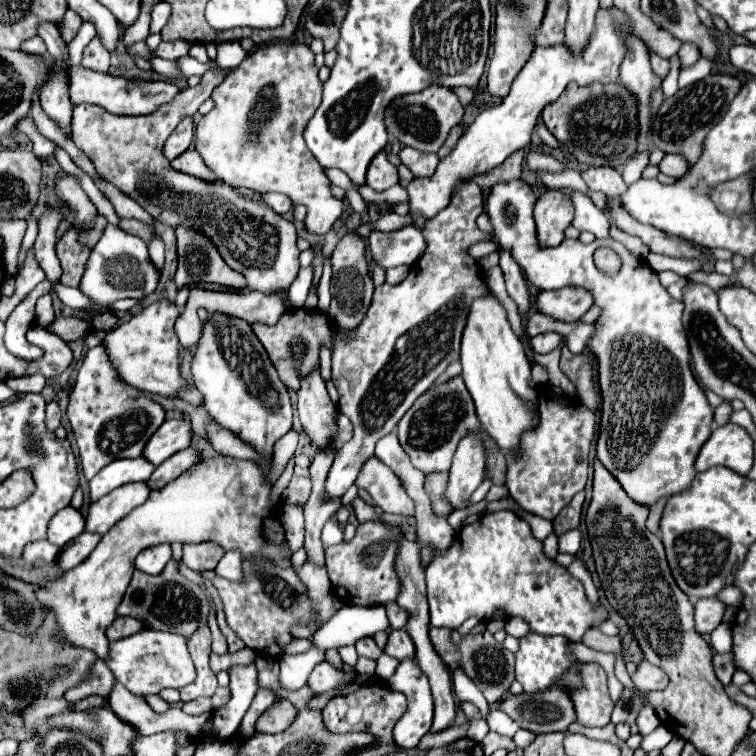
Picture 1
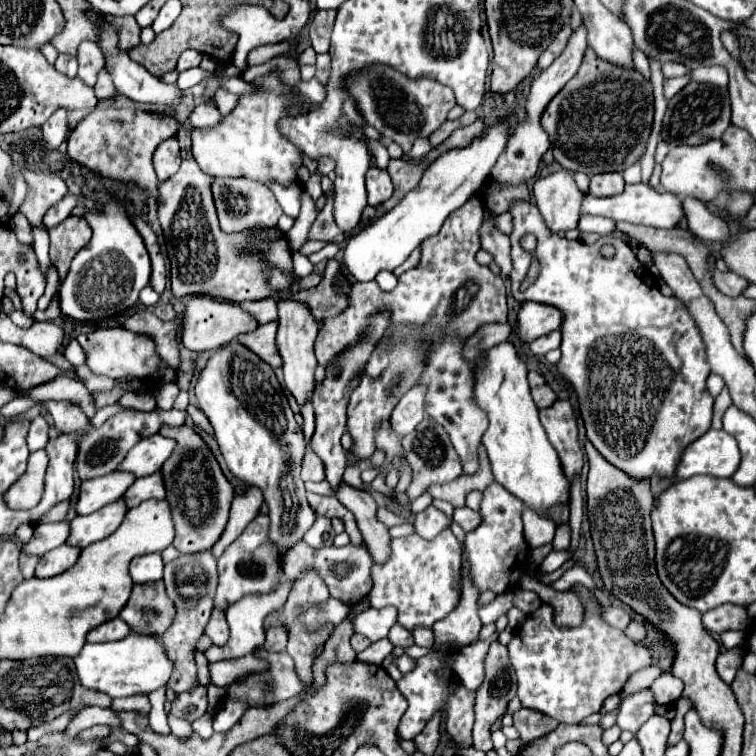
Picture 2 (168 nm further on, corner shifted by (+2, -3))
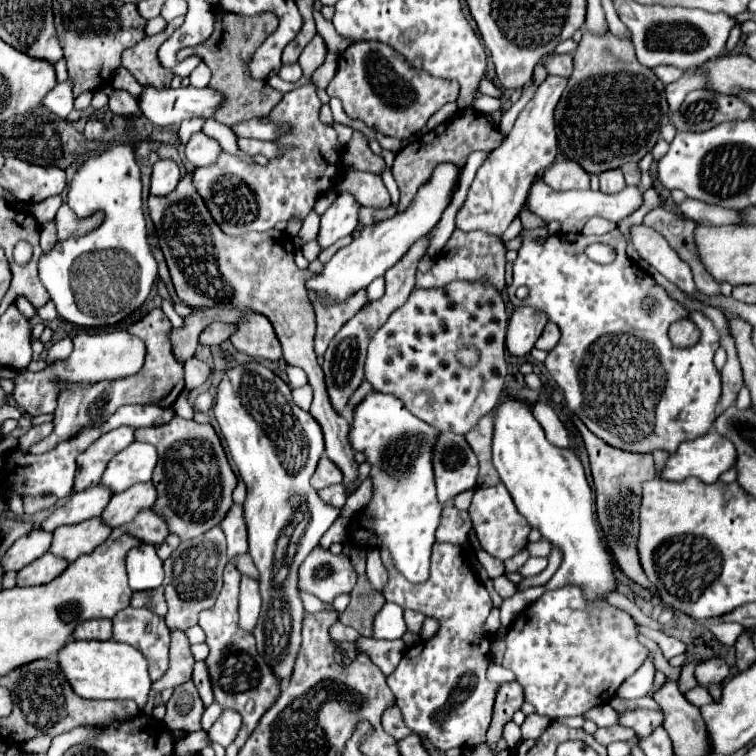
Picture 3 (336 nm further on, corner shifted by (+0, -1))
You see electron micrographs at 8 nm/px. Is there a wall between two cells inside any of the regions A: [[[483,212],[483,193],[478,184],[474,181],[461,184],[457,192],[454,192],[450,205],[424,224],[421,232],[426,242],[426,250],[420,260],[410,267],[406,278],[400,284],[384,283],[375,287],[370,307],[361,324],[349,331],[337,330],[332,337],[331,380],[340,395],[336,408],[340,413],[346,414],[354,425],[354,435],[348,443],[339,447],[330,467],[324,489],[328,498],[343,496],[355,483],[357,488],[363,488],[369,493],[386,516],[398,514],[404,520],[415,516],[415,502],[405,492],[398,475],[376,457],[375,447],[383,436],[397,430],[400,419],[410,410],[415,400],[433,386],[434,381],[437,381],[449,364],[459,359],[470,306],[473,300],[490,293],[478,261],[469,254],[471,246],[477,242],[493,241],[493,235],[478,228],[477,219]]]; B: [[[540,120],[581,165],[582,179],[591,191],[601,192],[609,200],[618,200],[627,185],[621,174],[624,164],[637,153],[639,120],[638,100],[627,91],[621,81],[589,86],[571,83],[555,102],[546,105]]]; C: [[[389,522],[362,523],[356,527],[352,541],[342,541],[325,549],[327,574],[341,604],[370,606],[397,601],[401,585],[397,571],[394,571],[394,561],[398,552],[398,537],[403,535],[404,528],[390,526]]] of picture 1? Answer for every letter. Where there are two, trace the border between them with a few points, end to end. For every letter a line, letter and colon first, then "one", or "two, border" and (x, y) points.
A: two, border (375, 455), (372, 455), (362, 465), (354, 480), (355, 482)
B: two, border (584, 168), (587, 166), (612, 165), (619, 170)
C: one

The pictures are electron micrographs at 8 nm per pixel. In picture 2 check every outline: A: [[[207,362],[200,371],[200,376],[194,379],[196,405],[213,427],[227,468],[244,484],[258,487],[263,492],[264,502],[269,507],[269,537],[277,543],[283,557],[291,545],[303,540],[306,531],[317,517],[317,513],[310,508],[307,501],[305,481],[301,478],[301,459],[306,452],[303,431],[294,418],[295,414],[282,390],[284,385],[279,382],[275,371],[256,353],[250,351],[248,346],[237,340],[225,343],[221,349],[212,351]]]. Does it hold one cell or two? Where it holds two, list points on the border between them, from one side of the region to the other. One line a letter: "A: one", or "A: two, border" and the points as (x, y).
A: one

